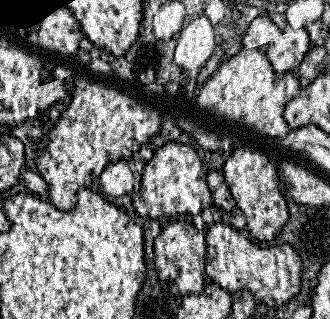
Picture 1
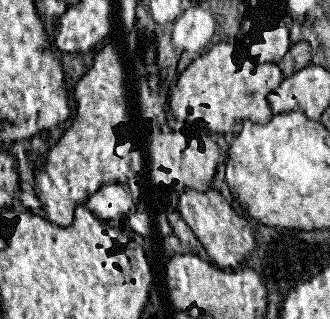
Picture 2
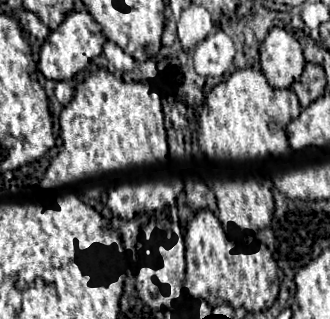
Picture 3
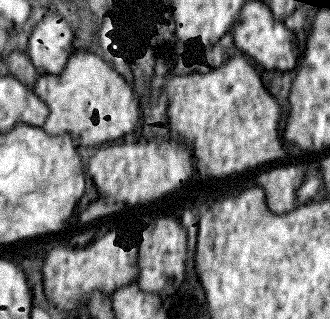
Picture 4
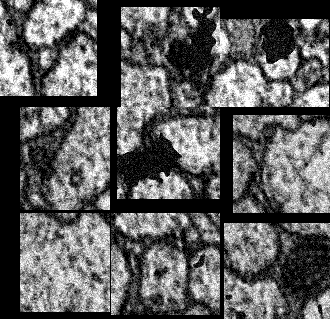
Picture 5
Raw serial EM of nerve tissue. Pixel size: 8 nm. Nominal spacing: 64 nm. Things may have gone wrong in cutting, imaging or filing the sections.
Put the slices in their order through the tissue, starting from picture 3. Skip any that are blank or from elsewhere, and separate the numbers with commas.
3, 5, 2, 4, 1

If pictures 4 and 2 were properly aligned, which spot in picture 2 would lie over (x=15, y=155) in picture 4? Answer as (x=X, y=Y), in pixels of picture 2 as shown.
(x=302, y=141)

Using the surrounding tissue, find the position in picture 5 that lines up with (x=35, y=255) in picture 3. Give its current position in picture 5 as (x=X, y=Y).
(x=58, y=273)

